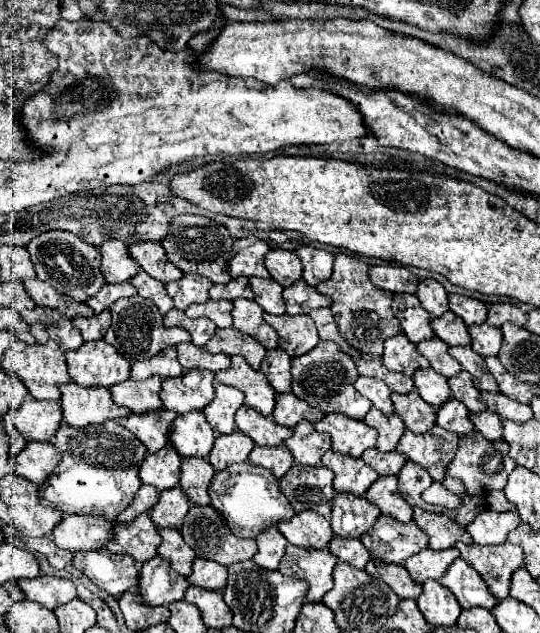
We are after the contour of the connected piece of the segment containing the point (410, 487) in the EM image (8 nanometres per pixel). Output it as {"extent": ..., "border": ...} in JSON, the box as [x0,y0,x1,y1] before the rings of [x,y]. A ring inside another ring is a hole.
{"extent":[397,461,441,513],"border":[[[407,461],[405,467],[399,471],[397,475],[399,481],[399,493],[403,495],[403,499],[413,505],[413,507],[421,507],[427,511],[441,513],[441,507],[425,503],[421,499],[421,493],[431,485],[431,475],[427,475],[427,471],[423,467],[419,467],[417,463]]]}

